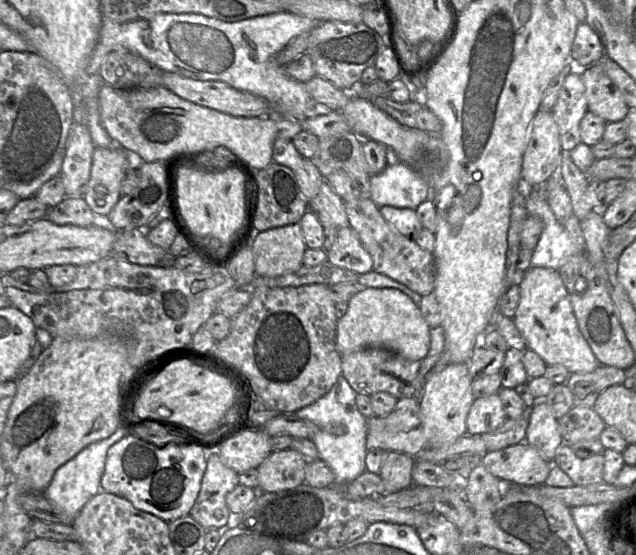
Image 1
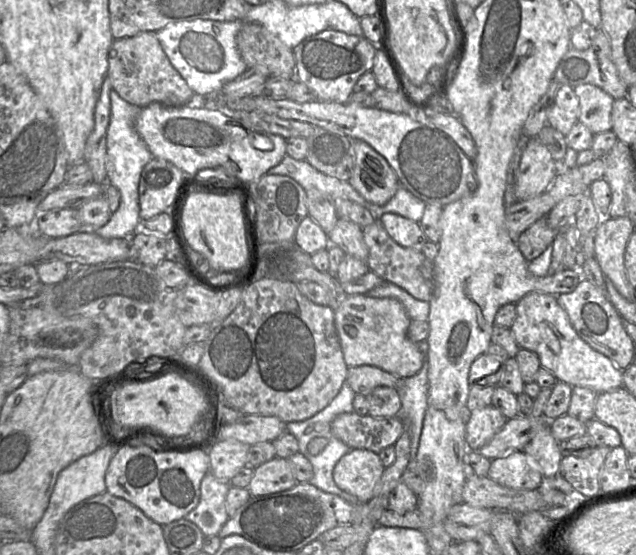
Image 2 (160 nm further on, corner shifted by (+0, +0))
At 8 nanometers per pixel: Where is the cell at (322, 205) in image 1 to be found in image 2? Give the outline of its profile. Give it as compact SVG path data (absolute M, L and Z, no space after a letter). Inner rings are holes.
M338 218L334 228L327 233L331 244L341 248L345 254L367 263L368 247L364 241L362 228L356 223Z

